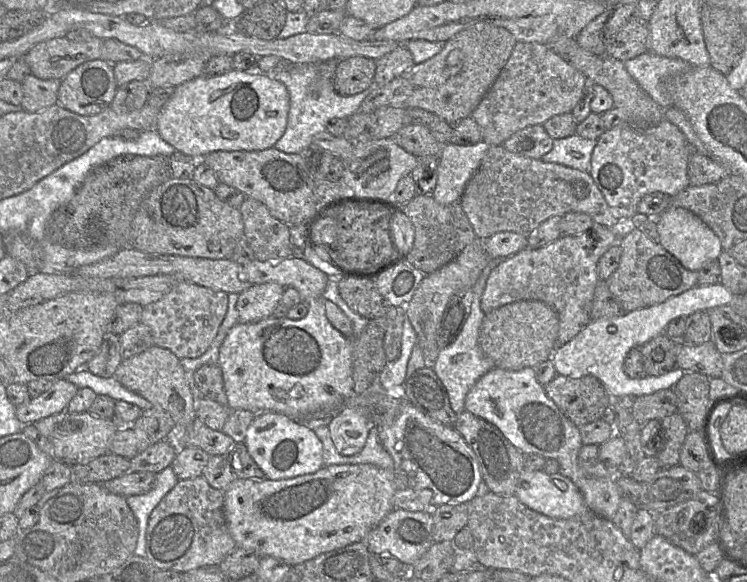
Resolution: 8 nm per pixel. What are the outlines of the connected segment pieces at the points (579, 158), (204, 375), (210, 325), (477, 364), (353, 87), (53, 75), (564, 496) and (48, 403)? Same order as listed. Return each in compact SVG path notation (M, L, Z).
M577 133L554 139L552 149L541 159L590 173L591 156L596 143L597 140L583 138Z
M218 364L204 365L192 372L196 398L204 398L227 406L221 367Z
M179 280L163 298L143 307L140 322L150 328L154 345L170 350L179 359L198 358L212 344L227 309L227 293Z
M507 257L489 259L478 280L472 287L473 301L468 319L454 342L446 348L440 350L433 367L435 374L447 391L451 409L457 415L465 411L464 402L469 390L479 378L494 367L493 362L485 357L478 344L479 330L485 316L485 313L481 308L481 298L491 271L506 258Z
M355 56L338 61L333 77L335 91L342 96L353 96L373 87L376 60Z
M66 37L51 38L41 41L28 50L23 58L31 74L40 79L63 79L80 64L94 59L101 59L103 39L91 37L83 42L74 42Z
M524 470L515 496L529 509L553 519L569 519L588 509L577 486L560 473Z
M57 380L39 396L16 407L16 417L27 425L65 411L77 391L78 387L67 380Z

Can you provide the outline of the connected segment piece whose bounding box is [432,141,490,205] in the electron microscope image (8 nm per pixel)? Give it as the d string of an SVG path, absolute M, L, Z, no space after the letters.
M484 141L474 145L443 144L438 155L433 198L444 205L459 202L467 182L489 148Z

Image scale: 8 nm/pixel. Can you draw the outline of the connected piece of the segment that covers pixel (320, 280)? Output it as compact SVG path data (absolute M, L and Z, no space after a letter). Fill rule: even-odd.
M290 257L280 261L253 260L242 265L245 280L252 285L274 282L296 289L302 301L321 298L329 277L303 259Z

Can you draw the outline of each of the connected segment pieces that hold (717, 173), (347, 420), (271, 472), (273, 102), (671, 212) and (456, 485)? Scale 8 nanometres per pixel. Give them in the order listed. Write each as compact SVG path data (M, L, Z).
M692 152L688 160L689 186L716 183L730 176L730 172L709 156Z
M348 407L340 410L329 422L330 436L337 452L344 456L358 454L366 443L371 426L374 425L370 424L370 421L359 410Z
M281 413L256 414L248 427L244 444L249 455L264 472L265 478L270 480L312 474L324 466L323 445L314 429Z
M231 70L219 76L200 76L175 88L171 98L160 109L155 130L177 152L201 159L218 151L262 151L274 147L287 126L290 98L281 82L258 70Z
M669 207L658 218L653 218L657 223L659 233L659 243L680 263L689 270L700 271L706 264L713 260L718 260L723 252L721 241L714 231L706 225L697 215L682 207Z
M403 396L400 412L388 427L379 428L383 447L394 462L398 489L430 490L431 506L468 503L477 496L482 476L475 453L454 429L423 414Z

